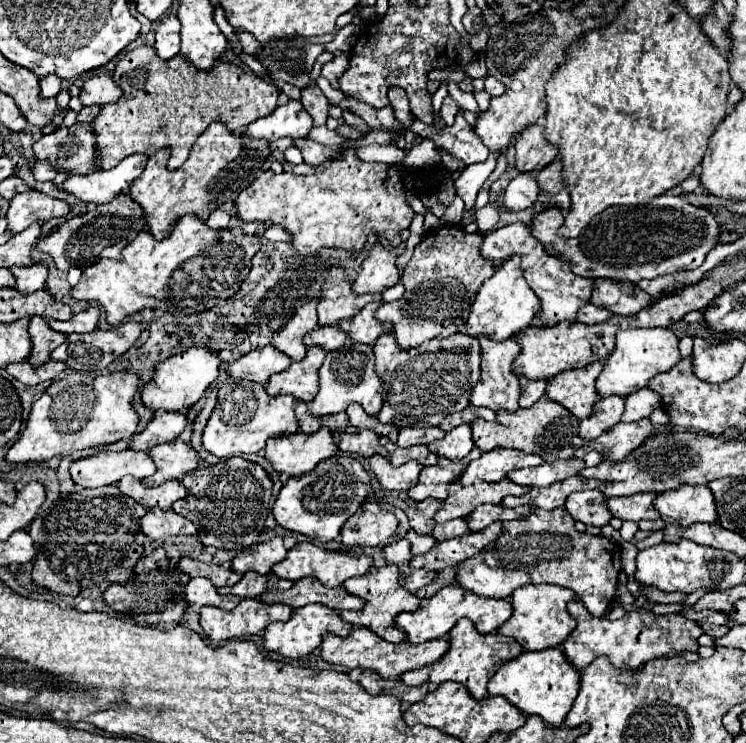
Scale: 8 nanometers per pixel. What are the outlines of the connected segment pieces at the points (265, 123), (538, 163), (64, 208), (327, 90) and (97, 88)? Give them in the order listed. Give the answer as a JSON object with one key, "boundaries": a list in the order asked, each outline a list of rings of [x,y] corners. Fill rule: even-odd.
{"boundaries":[[[[289,100],[285,106],[277,106],[273,114],[259,118],[251,126],[247,126],[243,132],[251,138],[265,138],[269,142],[277,138],[301,138],[307,136],[313,128],[313,118],[305,114],[305,108],[301,106],[301,100]]],[[[541,124],[527,126],[515,138],[515,148],[517,148],[515,158],[519,172],[541,170],[543,166],[551,164],[557,158],[557,148],[545,142],[545,126]]],[[[27,190],[15,194],[11,200],[11,208],[7,212],[9,230],[13,234],[25,230],[33,222],[45,222],[57,216],[67,216],[71,206],[65,200],[57,200],[39,190]]],[[[319,76],[317,78],[317,86],[323,90],[323,94],[327,96],[327,100],[331,102],[331,104],[339,104],[339,102],[343,102],[347,96],[345,94],[341,94],[341,90],[337,90],[337,88],[333,88],[323,76]]],[[[105,72],[105,74],[97,74],[97,76],[87,78],[79,96],[85,106],[91,106],[91,104],[103,106],[109,102],[117,102],[121,98],[121,94],[123,94],[123,90],[113,80],[113,74]]]]}

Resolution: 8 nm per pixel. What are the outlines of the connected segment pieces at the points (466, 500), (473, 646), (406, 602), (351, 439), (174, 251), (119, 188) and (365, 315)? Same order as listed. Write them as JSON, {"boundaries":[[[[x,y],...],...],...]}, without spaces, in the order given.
{"boundaries":[[[[503,478],[501,482],[473,482],[471,486],[461,486],[453,482],[449,486],[449,496],[443,502],[443,508],[435,514],[435,522],[447,522],[453,518],[469,516],[479,504],[499,504],[505,496],[521,496],[529,486],[521,486]]],[[[461,618],[461,622],[457,622],[453,626],[453,630],[449,632],[449,652],[429,664],[429,666],[423,666],[423,668],[415,668],[415,670],[409,670],[401,676],[401,680],[407,684],[407,686],[419,686],[423,682],[431,682],[431,684],[441,684],[441,682],[447,682],[447,680],[455,680],[455,682],[461,682],[467,686],[467,690],[471,692],[473,698],[481,700],[487,696],[487,682],[489,678],[499,670],[499,666],[507,660],[513,660],[517,658],[523,648],[519,642],[507,638],[507,636],[501,636],[497,632],[491,632],[491,634],[479,634],[477,628],[473,626],[473,622],[467,622],[465,618]]],[[[387,564],[383,568],[371,568],[367,574],[357,576],[357,578],[349,578],[345,580],[345,590],[349,594],[361,596],[365,598],[365,606],[359,612],[341,612],[341,618],[353,626],[365,626],[371,628],[375,634],[379,634],[383,640],[387,642],[403,642],[405,640],[405,632],[397,630],[397,626],[393,626],[395,616],[399,612],[411,612],[417,610],[421,606],[421,600],[417,598],[417,594],[407,592],[401,584],[399,584],[399,568],[393,564]]],[[[353,426],[339,432],[337,446],[343,452],[351,452],[363,458],[369,458],[373,454],[387,454],[385,446],[379,444],[379,436],[373,434],[373,430],[357,430]]],[[[183,216],[179,218],[177,226],[173,228],[173,232],[163,238],[163,240],[155,240],[149,230],[141,230],[139,236],[129,242],[123,252],[121,258],[117,260],[99,260],[93,266],[89,266],[79,284],[73,286],[71,294],[77,300],[87,300],[87,302],[97,302],[105,308],[107,312],[107,322],[111,326],[117,326],[125,320],[125,316],[135,314],[143,308],[155,308],[155,310],[165,310],[173,316],[189,316],[189,314],[199,314],[205,312],[213,306],[217,306],[223,300],[229,300],[231,296],[235,296],[243,284],[243,280],[247,278],[249,270],[251,270],[251,258],[261,250],[261,240],[253,234],[235,234],[233,230],[225,228],[225,230],[215,230],[209,228],[205,222],[201,222],[201,218],[193,218],[191,216]]],[[[133,154],[111,170],[97,170],[85,176],[71,174],[65,180],[63,188],[75,194],[83,202],[93,202],[93,204],[111,202],[115,194],[129,190],[131,182],[141,174],[147,160],[149,156],[145,154]]],[[[377,302],[367,304],[359,314],[355,314],[349,320],[341,320],[337,326],[349,334],[353,342],[363,342],[363,344],[375,344],[375,340],[385,334],[393,332],[393,326],[389,322],[377,322],[375,310],[379,308]]]]}

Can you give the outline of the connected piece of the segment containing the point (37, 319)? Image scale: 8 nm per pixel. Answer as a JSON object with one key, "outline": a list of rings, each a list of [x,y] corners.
{"outline":[[[33,316],[29,322],[29,334],[33,340],[33,350],[29,356],[29,362],[33,366],[41,366],[49,360],[49,354],[61,346],[61,342],[65,342],[65,334],[57,334],[55,330],[49,328],[47,320],[41,316]]]}

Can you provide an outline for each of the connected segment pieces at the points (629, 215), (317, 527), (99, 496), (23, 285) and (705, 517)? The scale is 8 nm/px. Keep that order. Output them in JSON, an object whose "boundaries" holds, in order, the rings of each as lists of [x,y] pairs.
{"boundaries":[[[[661,194],[645,206],[613,206],[613,208],[609,206],[607,210],[597,214],[597,218],[593,218],[593,222],[577,238],[561,238],[557,234],[561,222],[565,222],[565,216],[557,208],[547,208],[533,218],[531,232],[537,240],[543,242],[549,254],[561,256],[579,276],[613,278],[613,280],[629,280],[629,282],[639,282],[643,278],[657,278],[679,270],[695,270],[703,264],[707,252],[719,244],[719,236],[721,236],[719,224],[707,208],[697,208],[689,204],[683,196],[669,196],[669,194]]],[[[337,454],[319,462],[309,474],[289,478],[275,500],[273,516],[279,526],[291,532],[305,534],[311,540],[339,540],[341,526],[347,522],[349,516],[353,516],[361,508],[369,492],[371,476],[365,470],[363,462],[349,454]]],[[[115,484],[103,488],[83,488],[79,492],[55,500],[49,508],[41,510],[31,522],[29,534],[37,546],[37,556],[31,572],[33,582],[53,592],[69,596],[77,596],[81,590],[93,586],[127,582],[133,564],[137,564],[137,560],[143,556],[143,546],[147,538],[145,534],[141,534],[141,518],[145,514],[147,510],[139,502],[133,502],[133,498],[123,496]]],[[[47,262],[31,266],[13,266],[11,272],[17,278],[15,286],[17,290],[21,290],[21,294],[33,294],[39,288],[43,288],[47,282]]],[[[679,486],[677,490],[669,490],[665,494],[659,494],[655,500],[655,508],[661,514],[665,524],[691,526],[693,522],[717,522],[715,498],[707,486]]]]}

